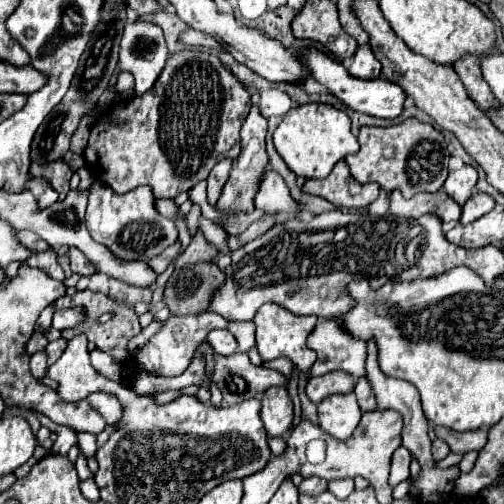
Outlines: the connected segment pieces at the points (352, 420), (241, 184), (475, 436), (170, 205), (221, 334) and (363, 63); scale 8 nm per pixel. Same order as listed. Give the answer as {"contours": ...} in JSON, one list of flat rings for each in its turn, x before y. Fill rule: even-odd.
{"contours":[[[353,393,329,395,319,403,319,425,325,433,347,439,361,419,361,409]],[[253,105,249,117,243,123,241,129,241,155,235,161,233,169,231,169,231,177,223,187,221,199,217,203,219,211,251,211,253,205,253,197,259,185,259,177,265,173,265,167,269,163,267,151,265,151,265,135,267,135,267,119,259,113,259,107]],[[435,427,437,437,445,439,451,447,453,453,469,453,469,451,481,451,487,443,487,431,477,429,477,431,467,431,467,433,457,433,447,427]],[[155,199,155,209,157,209,157,211,159,211,163,217,175,219,177,205,175,205,171,199]],[[211,331,207,341,219,355,233,355,237,351,237,341,229,331]],[[361,45,357,53,353,55,353,65,349,67,349,73,357,79,377,79,381,75,381,63,373,55,369,45]]]}

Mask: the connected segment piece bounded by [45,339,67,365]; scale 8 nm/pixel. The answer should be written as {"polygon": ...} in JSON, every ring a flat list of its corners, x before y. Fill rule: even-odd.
{"polygon":[[57,339,57,341,51,341,47,345,45,351,47,351,47,357,49,357,49,365,61,357,61,351,65,351,65,347,67,347,65,339]]}

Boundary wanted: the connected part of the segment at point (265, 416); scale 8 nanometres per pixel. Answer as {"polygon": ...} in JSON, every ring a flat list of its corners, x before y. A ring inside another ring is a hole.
{"polygon":[[269,387,261,397,261,421,269,435,285,435,293,421,293,403,287,387]]}

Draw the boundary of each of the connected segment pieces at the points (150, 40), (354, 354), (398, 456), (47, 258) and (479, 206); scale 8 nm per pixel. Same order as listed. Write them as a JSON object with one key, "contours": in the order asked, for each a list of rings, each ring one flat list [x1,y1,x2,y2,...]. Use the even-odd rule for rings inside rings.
{"contours":[[[135,21,125,27,119,65,135,77,135,95,143,95,153,87,169,57,163,31,145,21]],[[337,319,319,321,309,335,307,345,317,353,317,361,311,367,311,377,331,371,345,371,355,377,365,377,367,345,351,339,349,333,337,323]],[[399,447,393,453,393,461,391,461,391,475,389,475,391,487,409,479,409,463,411,463,411,453,405,447]],[[43,251,43,253,39,253,39,255,33,255,31,259,27,259,27,263,31,265,31,267,41,267,41,271,45,271,45,273,49,273,49,277,53,277,53,279,57,279,57,281,63,281,65,279,65,273,63,273,63,269,59,267,59,263,57,263,57,255,55,255,55,251]],[[475,191,475,193,469,197,469,201,463,205,461,223,463,223,463,225,467,225,467,223,471,223,471,221,479,219,481,215,489,213,493,207,495,207,495,201,493,201,493,197,485,195,485,193,479,193,479,191]]]}

